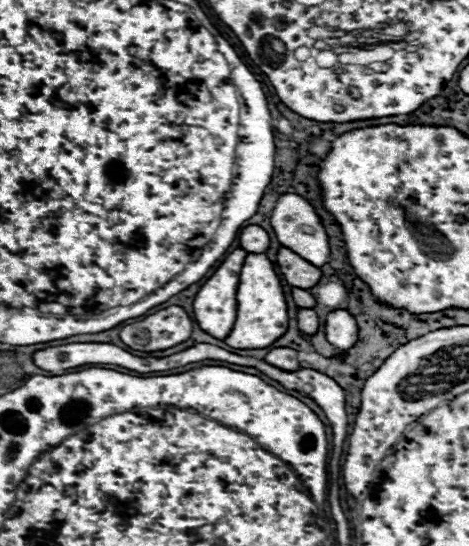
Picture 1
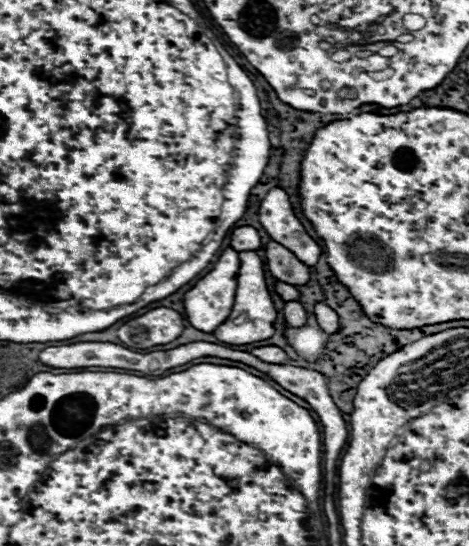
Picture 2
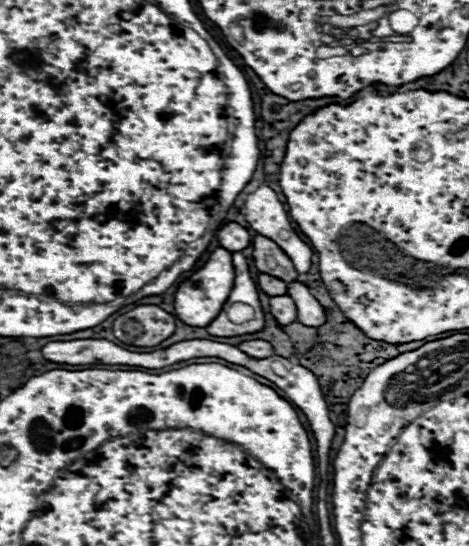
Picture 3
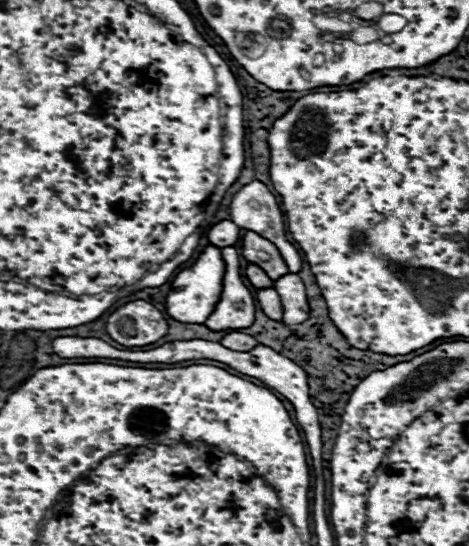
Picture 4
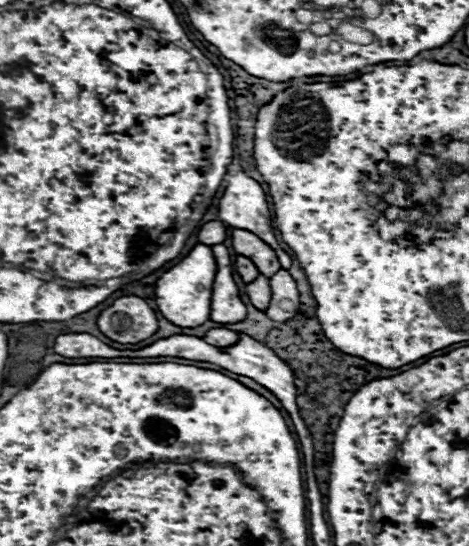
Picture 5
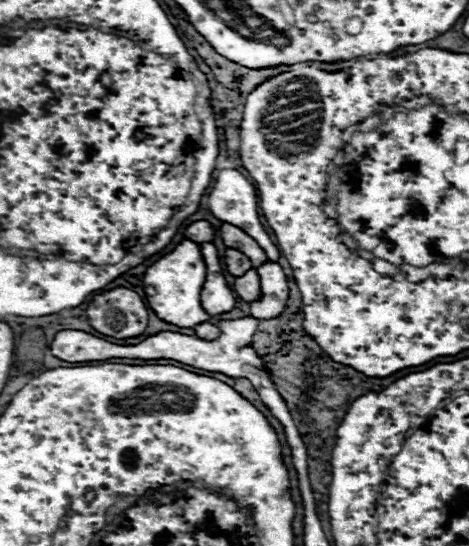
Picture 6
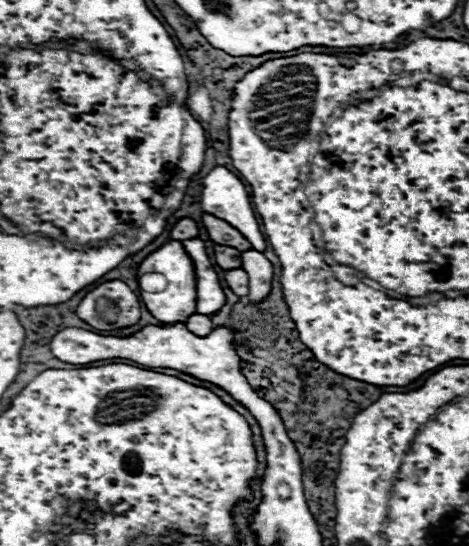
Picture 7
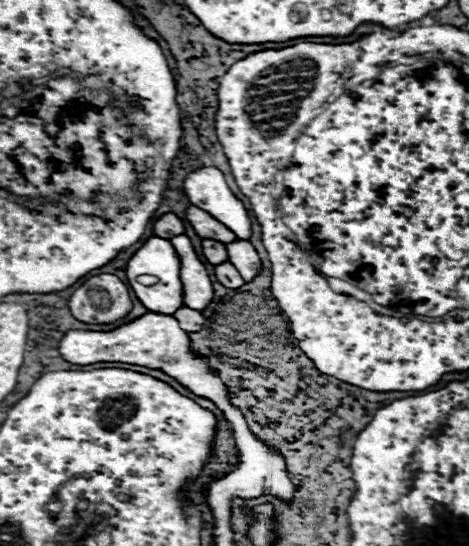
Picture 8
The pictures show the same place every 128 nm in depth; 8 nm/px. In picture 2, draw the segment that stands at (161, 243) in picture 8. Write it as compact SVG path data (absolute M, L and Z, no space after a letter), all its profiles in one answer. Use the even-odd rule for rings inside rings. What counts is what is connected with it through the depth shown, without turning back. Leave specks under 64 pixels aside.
M234 248L224 250L224 254L218 258L216 266L202 278L198 284L184 294L184 308L186 308L186 318L190 324L200 330L212 334L220 324L224 324L232 312L234 306L234 294L236 294L236 276L240 268L240 258Z

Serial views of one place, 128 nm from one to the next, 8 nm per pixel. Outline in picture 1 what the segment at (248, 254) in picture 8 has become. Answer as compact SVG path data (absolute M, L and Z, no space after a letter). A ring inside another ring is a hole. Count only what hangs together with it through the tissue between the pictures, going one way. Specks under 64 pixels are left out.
M334 310L326 318L326 340L338 350L350 350L358 340L358 324L348 310Z

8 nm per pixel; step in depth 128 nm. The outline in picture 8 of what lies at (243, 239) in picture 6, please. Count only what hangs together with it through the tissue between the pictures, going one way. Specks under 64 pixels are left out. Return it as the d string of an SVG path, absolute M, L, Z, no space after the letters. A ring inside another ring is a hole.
M190 206L186 210L186 220L194 226L196 234L202 236L202 238L210 238L210 240L216 240L216 242L222 242L222 244L230 244L230 242L238 240L236 234L230 228L226 228L222 222L218 222L208 212L204 212L196 206Z

